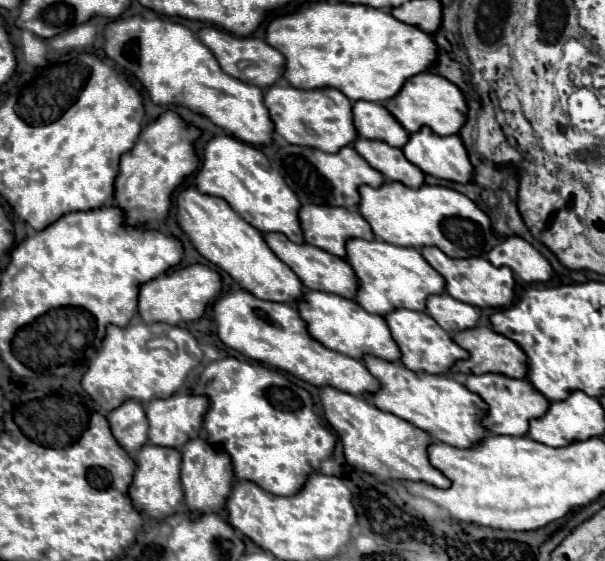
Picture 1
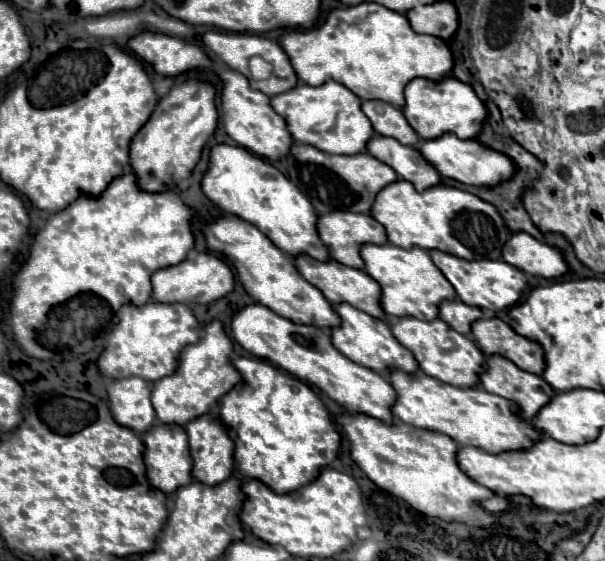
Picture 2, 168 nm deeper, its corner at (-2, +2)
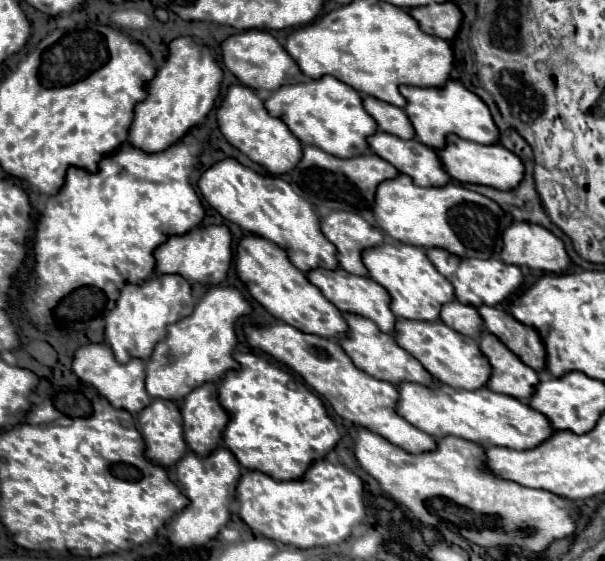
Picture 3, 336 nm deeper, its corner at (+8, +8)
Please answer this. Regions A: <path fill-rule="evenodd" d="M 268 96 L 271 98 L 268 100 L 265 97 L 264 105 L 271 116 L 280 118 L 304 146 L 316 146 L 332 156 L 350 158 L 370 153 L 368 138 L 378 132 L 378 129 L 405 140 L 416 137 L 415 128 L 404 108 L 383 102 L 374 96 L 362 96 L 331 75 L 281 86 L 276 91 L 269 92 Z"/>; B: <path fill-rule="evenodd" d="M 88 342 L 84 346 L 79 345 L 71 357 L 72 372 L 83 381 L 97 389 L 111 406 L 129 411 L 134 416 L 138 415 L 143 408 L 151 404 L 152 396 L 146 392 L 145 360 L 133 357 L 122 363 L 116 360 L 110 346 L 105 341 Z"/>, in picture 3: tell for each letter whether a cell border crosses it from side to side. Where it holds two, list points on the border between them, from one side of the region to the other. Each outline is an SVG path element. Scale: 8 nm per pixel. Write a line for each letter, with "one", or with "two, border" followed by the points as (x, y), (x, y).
A: two, border (363, 96), (361, 98), (364, 109), (374, 119), (378, 128)
B: one

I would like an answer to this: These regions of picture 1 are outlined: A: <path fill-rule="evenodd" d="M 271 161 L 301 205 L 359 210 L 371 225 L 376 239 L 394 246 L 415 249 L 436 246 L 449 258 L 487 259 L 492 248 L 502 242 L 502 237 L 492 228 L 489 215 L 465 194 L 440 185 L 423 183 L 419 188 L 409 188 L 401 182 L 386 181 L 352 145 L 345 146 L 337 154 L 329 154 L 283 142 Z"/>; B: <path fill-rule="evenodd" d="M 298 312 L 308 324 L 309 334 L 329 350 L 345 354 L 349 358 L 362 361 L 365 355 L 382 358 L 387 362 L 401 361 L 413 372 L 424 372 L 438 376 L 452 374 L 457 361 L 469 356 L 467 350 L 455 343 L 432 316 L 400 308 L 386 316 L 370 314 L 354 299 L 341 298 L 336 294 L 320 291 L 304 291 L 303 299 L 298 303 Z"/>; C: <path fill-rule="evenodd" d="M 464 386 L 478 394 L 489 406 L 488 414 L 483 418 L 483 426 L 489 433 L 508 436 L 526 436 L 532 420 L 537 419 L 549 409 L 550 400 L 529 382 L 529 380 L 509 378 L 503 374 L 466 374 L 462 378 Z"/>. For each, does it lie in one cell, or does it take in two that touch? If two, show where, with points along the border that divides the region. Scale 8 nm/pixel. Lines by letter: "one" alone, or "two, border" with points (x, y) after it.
A: two, border (386, 181), (378, 187), (365, 183), (359, 188), (360, 200), (357, 207), (359, 209)
B: two, border (384, 316), (392, 339), (400, 349), (400, 360)
C: one

